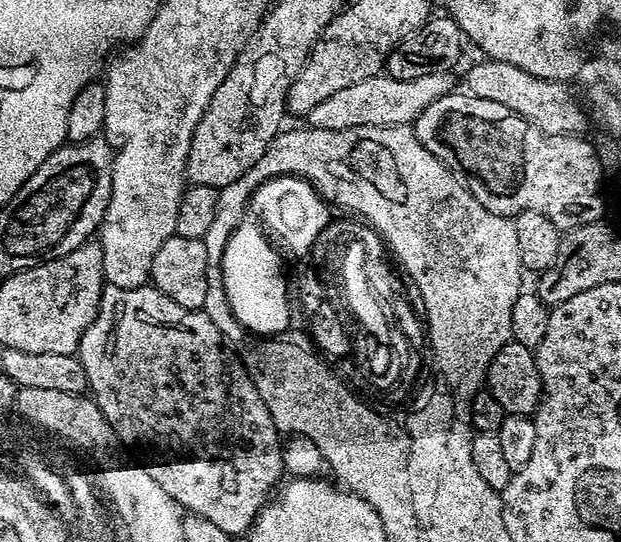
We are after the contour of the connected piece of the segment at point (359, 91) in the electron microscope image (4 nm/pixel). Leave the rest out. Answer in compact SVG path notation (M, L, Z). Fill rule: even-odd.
M433 71L418 79L399 81L387 75L364 78L337 91L318 103L306 115L306 121L314 129L349 129L363 125L403 125L415 122L416 117L430 103L453 92L452 77L448 73Z

